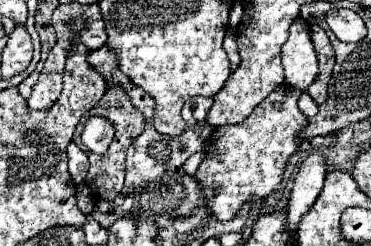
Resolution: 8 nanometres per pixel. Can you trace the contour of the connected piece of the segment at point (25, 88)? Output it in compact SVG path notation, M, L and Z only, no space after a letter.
M35 70L27 80L23 80L23 82L17 86L17 88L19 88L19 94L21 94L23 98L29 98L29 96L31 96L31 88L35 86L35 80L39 78L39 72L41 72L41 70Z

